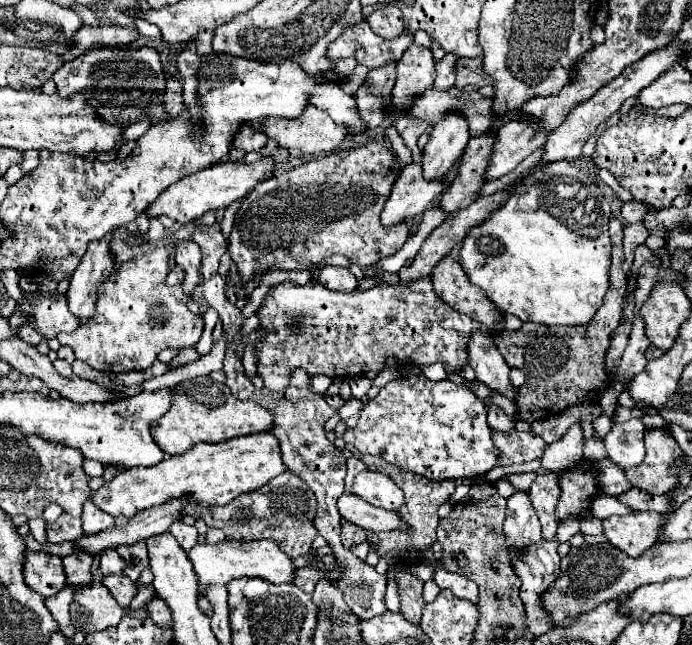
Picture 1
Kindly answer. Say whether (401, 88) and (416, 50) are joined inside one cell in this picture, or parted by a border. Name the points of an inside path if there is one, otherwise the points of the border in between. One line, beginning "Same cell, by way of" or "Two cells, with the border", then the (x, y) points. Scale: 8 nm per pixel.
Same cell, by way of (425, 68)

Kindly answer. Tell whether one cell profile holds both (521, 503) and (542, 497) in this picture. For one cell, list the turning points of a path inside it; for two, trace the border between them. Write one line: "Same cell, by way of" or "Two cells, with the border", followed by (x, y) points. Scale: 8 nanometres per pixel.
Two cells, with the border (530, 491), (531, 501), (535, 506), (535, 511), (537, 511), (537, 515), (539, 516), (539, 520), (541, 523), (542, 538)

